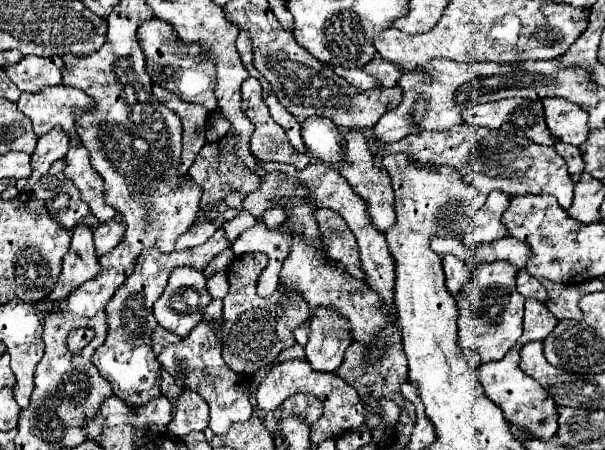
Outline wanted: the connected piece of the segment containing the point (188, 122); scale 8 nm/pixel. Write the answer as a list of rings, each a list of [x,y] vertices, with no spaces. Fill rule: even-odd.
[[[153,87],[153,95],[161,105],[175,111],[183,121],[183,151],[181,151],[181,163],[177,165],[177,171],[187,175],[191,163],[195,161],[197,153],[207,141],[205,139],[207,111],[203,111],[203,107],[199,105],[183,103],[181,99],[175,99],[175,95],[171,95],[169,91],[163,91],[161,87]]]

